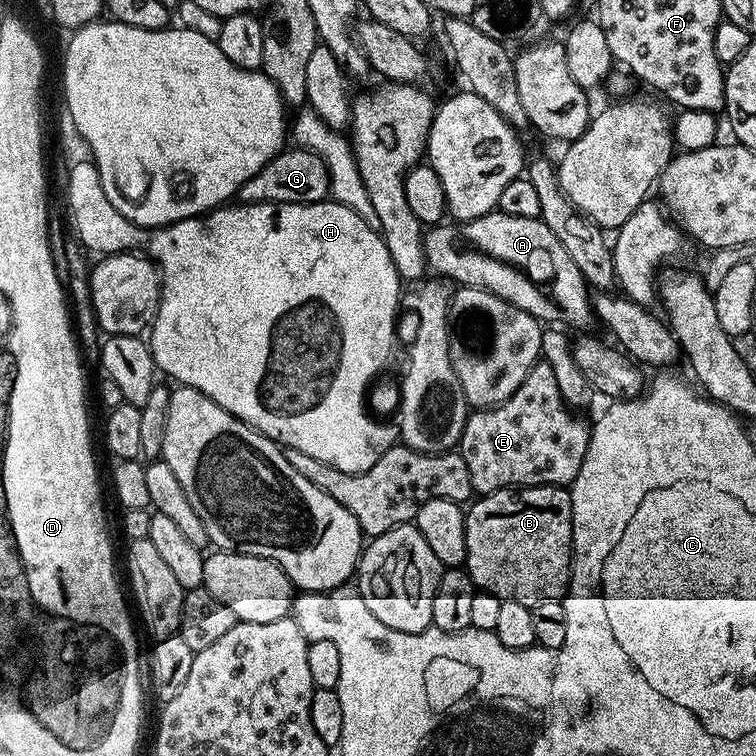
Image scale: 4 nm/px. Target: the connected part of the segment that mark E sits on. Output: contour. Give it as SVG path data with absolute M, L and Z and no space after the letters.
M538 362L526 374L522 386L506 398L506 402L494 408L481 408L469 415L468 421L460 435L458 451L466 458L466 466L470 470L470 482L477 493L487 494L500 492L503 488L537 488L543 484L571 486L578 478L578 470L582 470L582 462L588 449L589 425L575 420L562 394L558 394L558 382L554 382L554 374L550 366Z

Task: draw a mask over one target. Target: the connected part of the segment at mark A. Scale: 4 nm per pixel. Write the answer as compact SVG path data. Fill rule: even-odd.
M499 210L487 212L482 218L474 218L473 220L466 220L463 222L441 222L435 226L429 227L424 234L424 262L429 269L432 268L437 277L447 278L449 281L455 282L457 285L465 288L481 288L487 292L493 292L498 298L502 298L506 302L510 302L514 307L521 308L523 312L530 313L531 316L536 317L541 322L547 320L561 320L569 329L580 328L576 330L588 330L591 324L594 324L594 300L590 293L590 285L585 280L584 275L578 270L578 266L574 266L574 258L570 258L570 254L566 254L566 250L562 246L562 242L558 242L558 238L553 232L547 228L544 221L534 218L518 218L511 216Z

